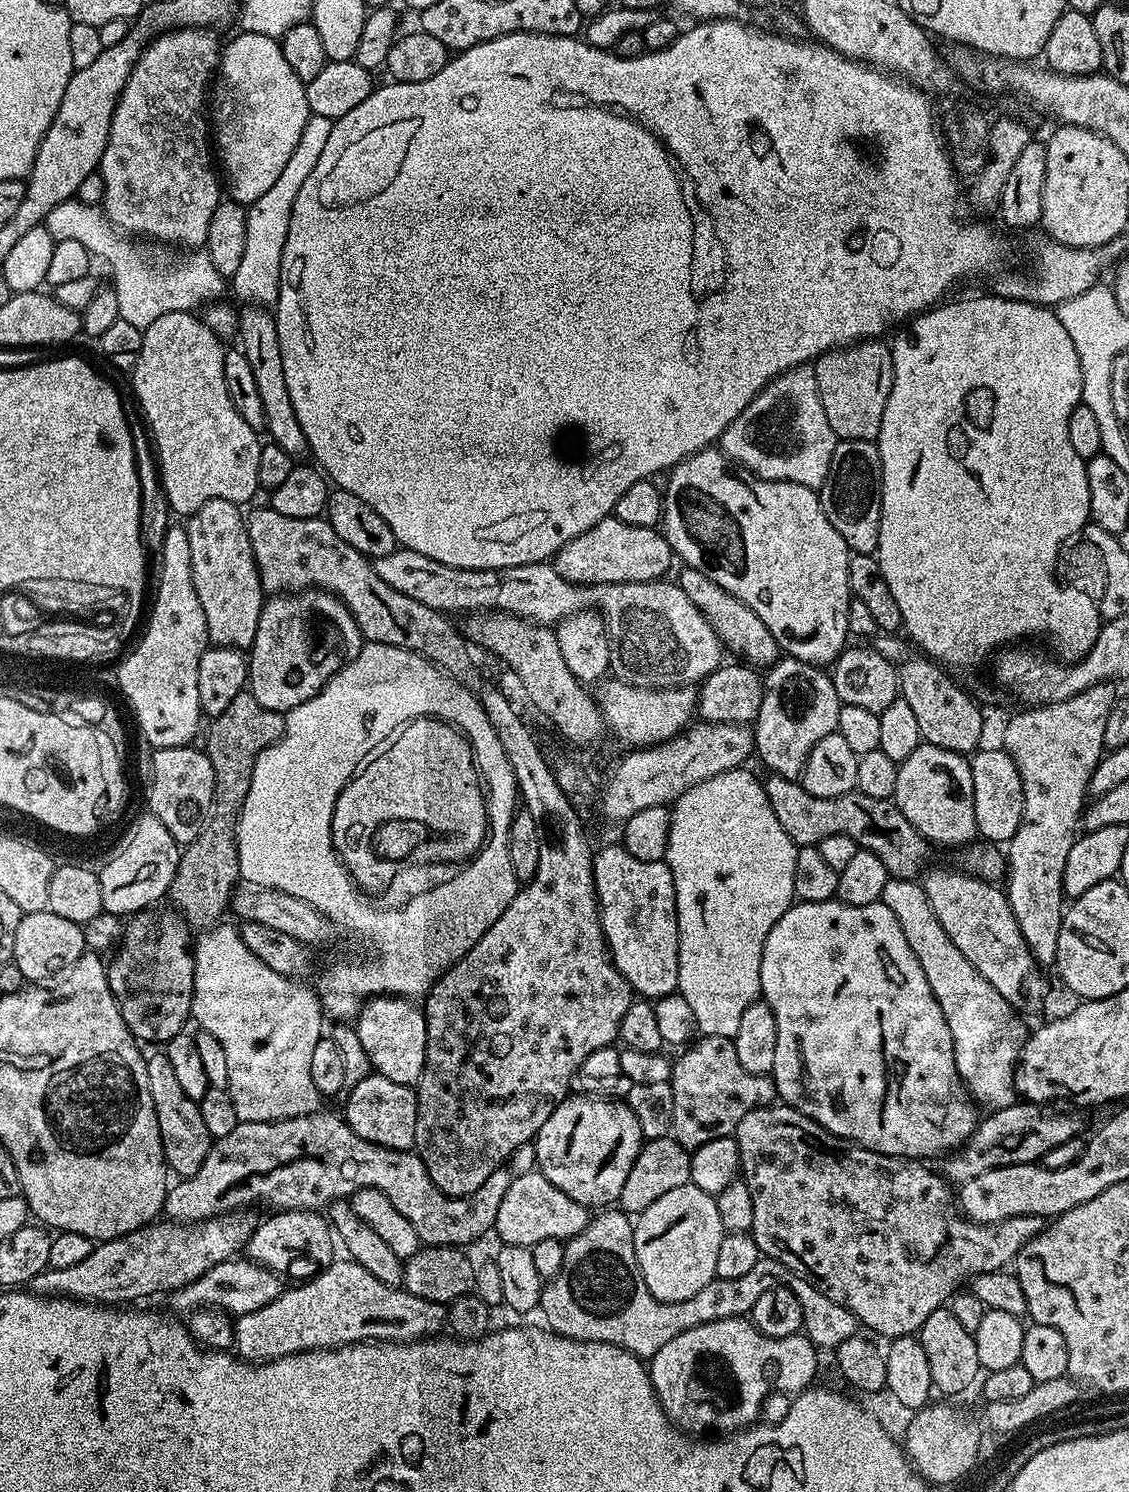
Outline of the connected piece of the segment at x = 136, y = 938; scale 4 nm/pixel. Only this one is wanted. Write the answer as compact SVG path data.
M143 910L127 917L118 947L111 953L112 961L109 959L106 967L122 1022L126 1022L137 1041L164 1046L170 1038L185 1031L184 1023L189 1023L192 1015L194 940L191 935L188 937L190 925L179 912L154 911Z

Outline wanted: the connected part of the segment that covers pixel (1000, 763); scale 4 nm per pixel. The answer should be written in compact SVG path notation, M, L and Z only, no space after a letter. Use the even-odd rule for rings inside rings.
M981 747L971 757L972 777L974 778L974 818L977 833L988 842L1007 842L1014 838L1018 826L1024 820L1024 795L1022 778L1018 766L1003 747Z

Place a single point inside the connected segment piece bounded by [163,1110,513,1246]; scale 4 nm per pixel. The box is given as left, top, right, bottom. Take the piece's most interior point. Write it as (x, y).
(310, 1161)

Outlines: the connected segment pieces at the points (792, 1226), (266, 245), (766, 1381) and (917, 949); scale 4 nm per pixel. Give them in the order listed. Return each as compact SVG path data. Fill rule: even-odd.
M773 1102L766 1108L750 1110L750 1114L746 1114L738 1122L734 1139L740 1154L742 1179L750 1190L750 1198L754 1198L754 1222L751 1236L758 1242L761 1253L767 1259L782 1262L782 1266L806 1278L810 1286L822 1290L826 1298L838 1302L838 1306L853 1312L857 1321L863 1327L865 1324L869 1328L867 1329L869 1333L877 1332L877 1334L872 1333L877 1337L895 1338L919 1333L922 1322L926 1322L926 1318L930 1318L934 1310L945 1307L951 1301L954 1293L963 1285L960 1284L963 1280L968 1282L987 1272L1007 1269L1015 1261L1022 1246L1026 1246L1026 1242L1030 1242L1046 1227L1045 1221L1039 1216L1015 1216L1006 1218L1000 1224L975 1224L973 1220L965 1218L954 1207L953 1193L952 1196L948 1193L949 1181L939 1171L931 1172L924 1165L927 1163L916 1158L887 1156L881 1152L863 1148L860 1144L854 1144L850 1140L844 1140L841 1136L834 1135L833 1132L827 1132L821 1124L814 1122L797 1108L790 1108L783 1102Z
M309 115L306 122L306 130L302 130L302 139L298 146L294 146L294 154L290 154L290 159L286 161L286 166L282 169L282 175L278 177L278 182L262 194L262 198L255 200L253 204L247 205L248 217L246 218L246 250L242 253L242 262L238 270L230 277L230 288L236 291L236 296L248 306L272 306L275 305L280 293L280 271L282 270L282 250L286 246L286 234L290 230L290 214L294 210L294 198L298 198L298 190L302 190L302 182L310 178L310 173L314 171L314 166L318 166L318 158L322 154L326 142L330 139L330 130L333 121L321 116Z
M731 1316L694 1326L678 1338L670 1338L650 1358L650 1375L656 1397L668 1419L685 1434L731 1434L761 1419L760 1407L771 1392L799 1394L813 1383L821 1353L807 1334L770 1338L752 1325L751 1319Z
M889 878L879 903L894 910L894 918L898 918L898 926L902 926L902 934L906 934L906 942L910 942L910 950L914 950L914 958L918 958L918 966L922 966L934 998L938 998L938 1006L942 1006L946 1026L950 1026L954 1038L954 1062L972 1099L984 1110L1017 1103L1016 1065L1020 1063L1026 1031L1015 1016L1014 1008L950 940L935 917L923 883Z

